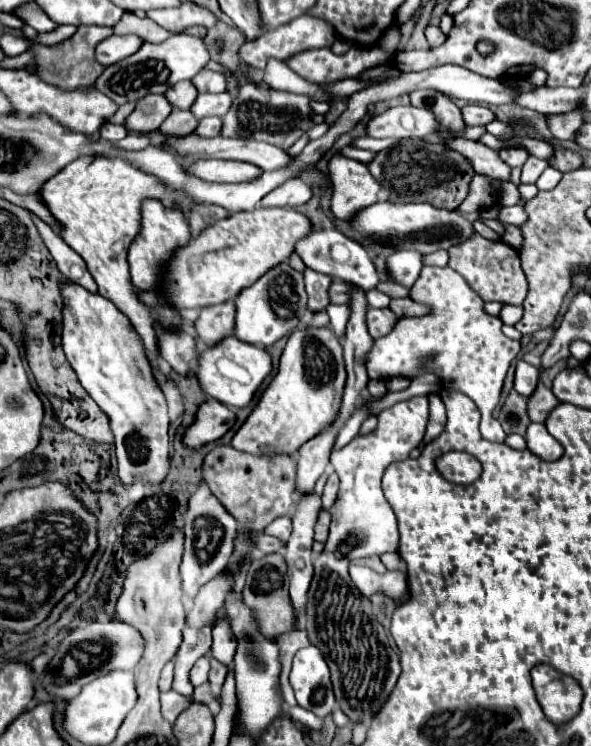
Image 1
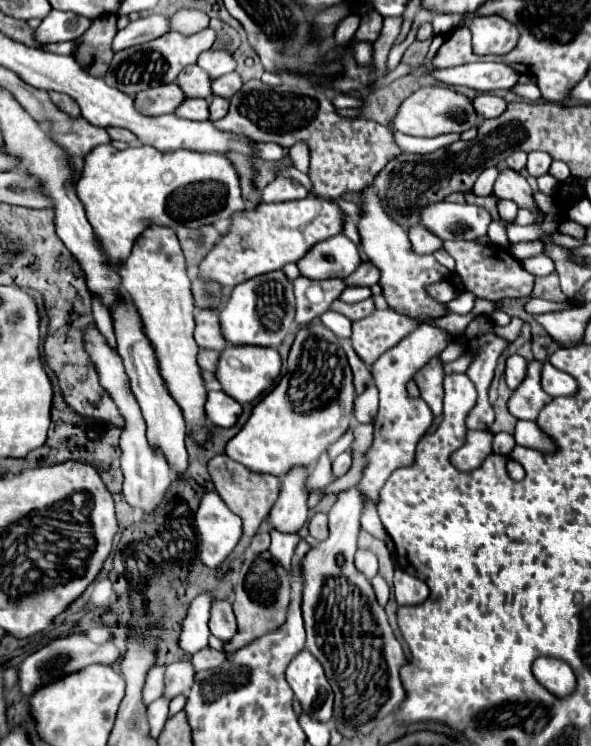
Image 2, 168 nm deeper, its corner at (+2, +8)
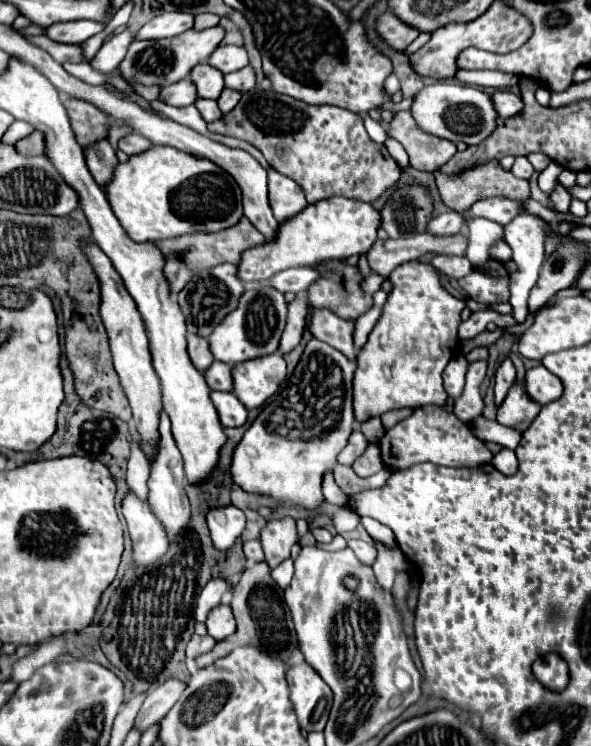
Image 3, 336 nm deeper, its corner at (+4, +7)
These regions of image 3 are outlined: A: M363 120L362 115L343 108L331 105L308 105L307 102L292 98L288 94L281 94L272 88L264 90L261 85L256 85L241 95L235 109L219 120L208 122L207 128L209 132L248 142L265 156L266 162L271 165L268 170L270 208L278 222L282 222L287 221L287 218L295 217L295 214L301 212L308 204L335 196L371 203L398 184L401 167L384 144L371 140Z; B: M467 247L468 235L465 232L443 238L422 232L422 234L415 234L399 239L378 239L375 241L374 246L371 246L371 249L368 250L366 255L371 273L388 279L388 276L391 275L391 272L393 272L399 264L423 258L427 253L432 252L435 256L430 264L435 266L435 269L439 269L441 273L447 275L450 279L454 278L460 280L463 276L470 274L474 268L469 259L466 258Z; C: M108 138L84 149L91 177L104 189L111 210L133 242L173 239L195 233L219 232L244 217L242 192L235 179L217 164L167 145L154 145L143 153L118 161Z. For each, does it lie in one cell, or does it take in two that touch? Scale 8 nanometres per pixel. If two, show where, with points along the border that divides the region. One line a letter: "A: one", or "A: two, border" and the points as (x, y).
A: two, border (271, 167), (290, 177), (302, 190), (308, 203)
B: two, border (435, 255), (455, 254), (465, 256)
C: two, border (117, 160), (111, 170), (110, 179), (103, 186), (104, 188)

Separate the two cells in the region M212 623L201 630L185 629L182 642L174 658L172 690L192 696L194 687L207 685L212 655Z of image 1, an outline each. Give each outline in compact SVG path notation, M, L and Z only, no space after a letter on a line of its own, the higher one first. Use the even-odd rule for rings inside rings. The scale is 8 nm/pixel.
M212 623L201 630L185 629L182 642L174 658L174 680L172 690L185 696L192 696L191 669L203 654L212 647Z
M210 652L203 654L203 657L200 657L191 669L191 682L193 682L194 687L207 685L211 671L210 659L212 659Z

